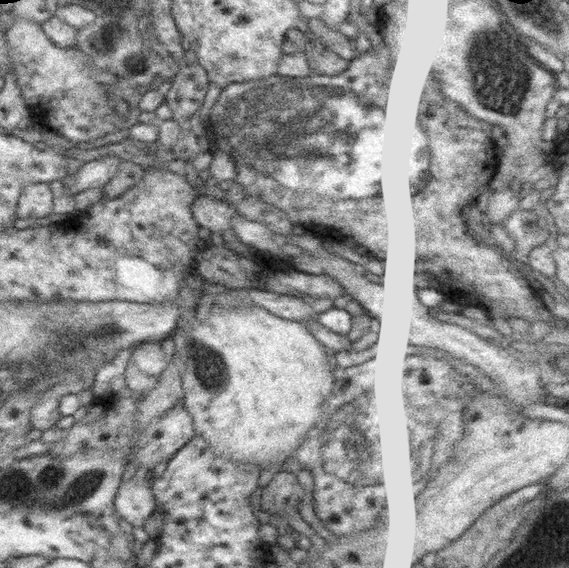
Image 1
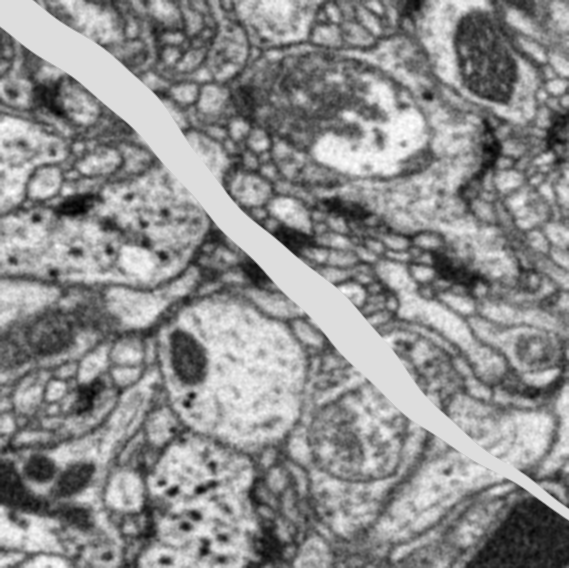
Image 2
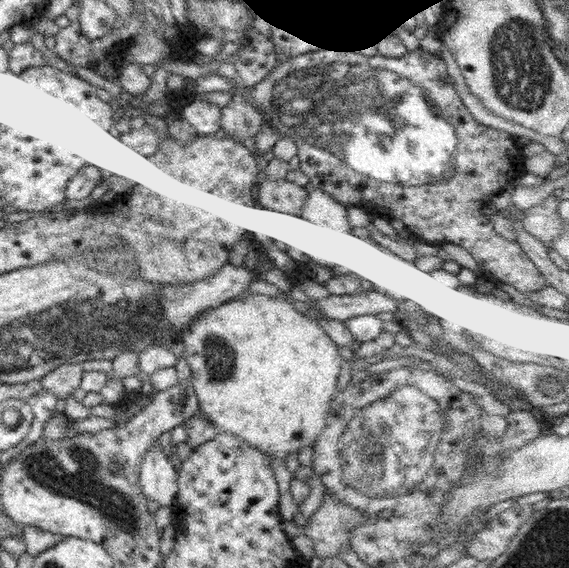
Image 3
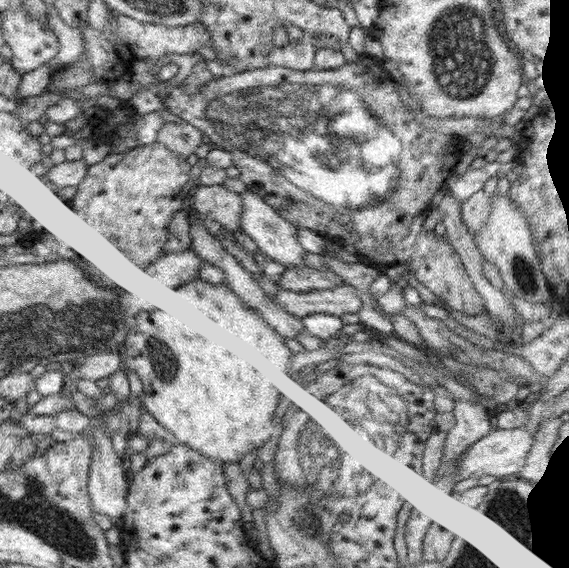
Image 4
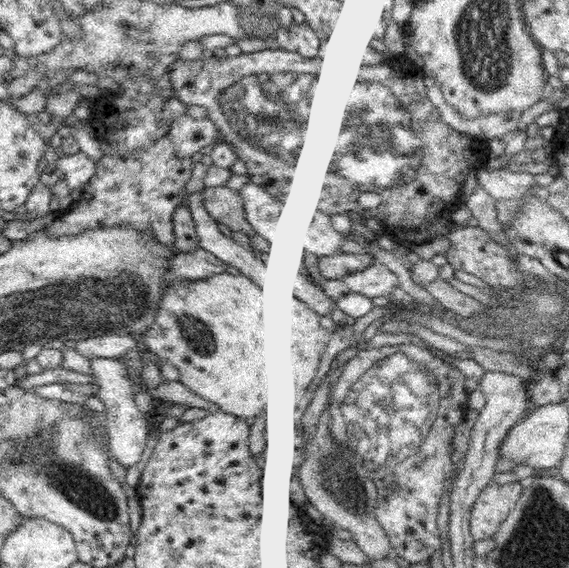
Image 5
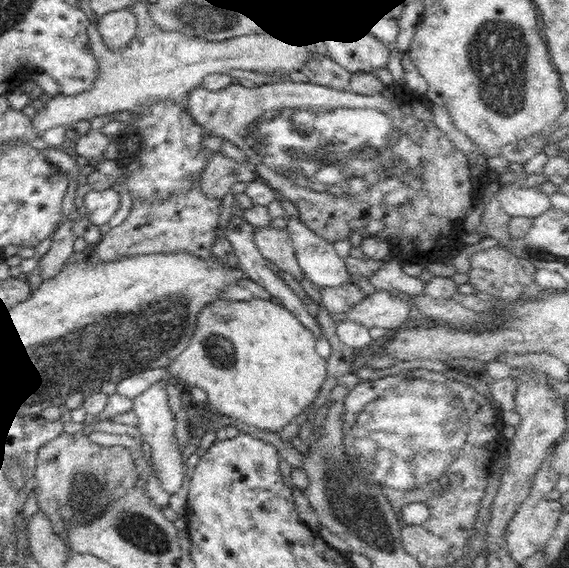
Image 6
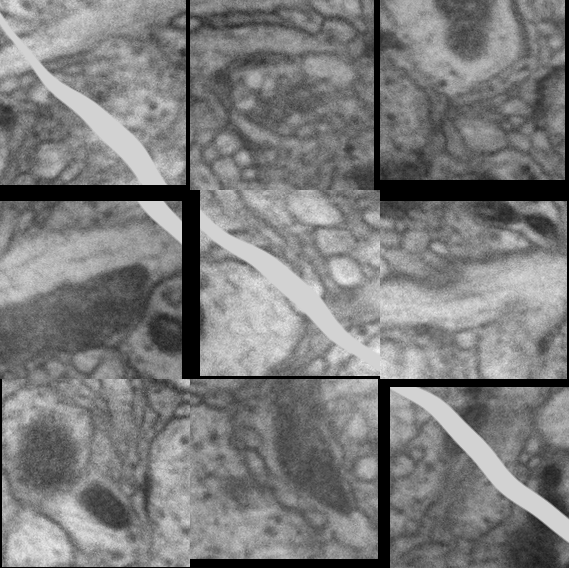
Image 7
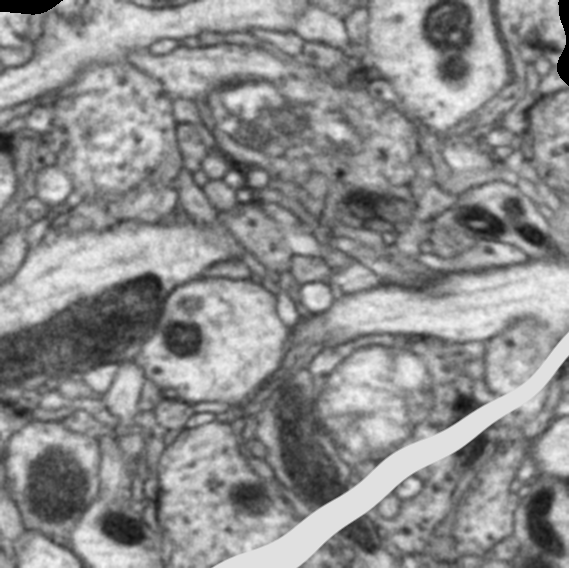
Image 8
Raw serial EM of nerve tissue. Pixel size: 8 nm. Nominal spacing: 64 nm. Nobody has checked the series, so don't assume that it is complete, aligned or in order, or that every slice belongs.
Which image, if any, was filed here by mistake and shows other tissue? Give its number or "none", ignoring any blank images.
none

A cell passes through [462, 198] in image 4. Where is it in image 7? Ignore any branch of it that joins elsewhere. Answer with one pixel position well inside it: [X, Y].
[479, 132]

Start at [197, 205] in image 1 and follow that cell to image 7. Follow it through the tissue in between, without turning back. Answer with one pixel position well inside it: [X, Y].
[266, 197]

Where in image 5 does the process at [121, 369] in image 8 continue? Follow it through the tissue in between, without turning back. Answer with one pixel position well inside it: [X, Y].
[129, 430]

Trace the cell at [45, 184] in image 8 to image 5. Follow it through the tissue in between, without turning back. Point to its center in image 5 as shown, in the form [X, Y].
[76, 170]

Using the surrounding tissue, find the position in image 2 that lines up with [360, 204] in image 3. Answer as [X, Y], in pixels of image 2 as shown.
[330, 202]

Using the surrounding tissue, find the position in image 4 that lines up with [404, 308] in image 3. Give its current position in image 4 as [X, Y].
[365, 308]

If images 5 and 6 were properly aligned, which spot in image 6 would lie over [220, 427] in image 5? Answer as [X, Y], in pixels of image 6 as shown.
[249, 448]

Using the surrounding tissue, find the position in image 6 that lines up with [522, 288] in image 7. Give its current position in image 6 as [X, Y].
[556, 320]

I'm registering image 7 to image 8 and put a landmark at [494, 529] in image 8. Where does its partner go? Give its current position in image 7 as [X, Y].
[492, 512]

